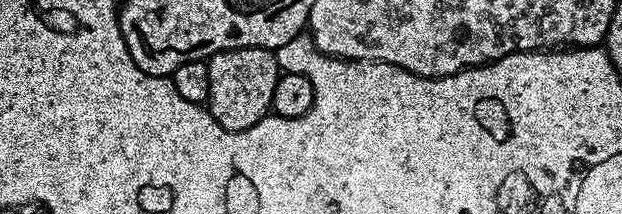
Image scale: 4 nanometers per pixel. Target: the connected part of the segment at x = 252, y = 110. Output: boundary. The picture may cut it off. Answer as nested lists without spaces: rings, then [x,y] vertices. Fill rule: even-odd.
[[[235,48],[214,54],[207,61],[207,66],[210,70],[210,94],[206,107],[220,128],[228,132],[241,132],[269,115],[274,98],[274,86],[278,86],[278,78],[282,71],[276,61],[275,51],[266,48]]]

